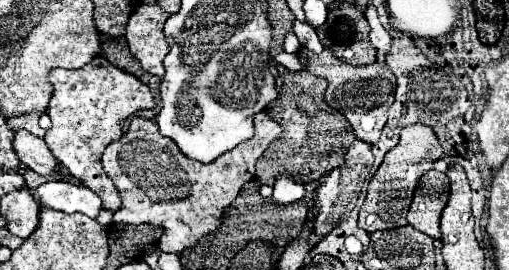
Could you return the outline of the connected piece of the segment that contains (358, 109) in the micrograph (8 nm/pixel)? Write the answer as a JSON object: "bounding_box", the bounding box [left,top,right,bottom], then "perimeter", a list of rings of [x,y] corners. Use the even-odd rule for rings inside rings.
{"bounding_box":[297,48,395,144],"perimeter":[[[299,48],[297,56],[307,72],[327,80],[325,102],[333,110],[339,110],[349,120],[351,128],[355,130],[355,136],[367,144],[377,144],[379,134],[387,122],[387,110],[395,100],[395,76],[389,70],[389,66],[371,64],[365,68],[355,68],[329,54],[329,50],[323,50],[321,54],[313,54],[307,48]]]}

